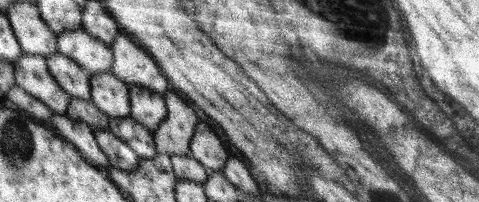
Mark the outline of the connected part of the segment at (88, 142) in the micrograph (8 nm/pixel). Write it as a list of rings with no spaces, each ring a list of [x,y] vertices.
[[[54,112],[51,115],[51,122],[57,133],[80,151],[81,157],[101,165],[101,168],[106,169],[107,165],[110,165],[107,156],[101,151],[95,139],[94,131],[86,123],[75,123],[67,115],[59,115]]]

